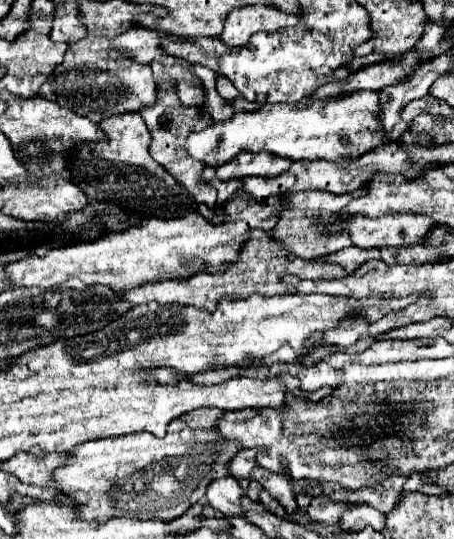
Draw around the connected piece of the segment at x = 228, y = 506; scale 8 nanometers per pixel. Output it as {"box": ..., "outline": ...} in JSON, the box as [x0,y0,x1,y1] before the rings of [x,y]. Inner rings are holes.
{"box":[205,476,243,516],"outline":[[[231,476],[213,480],[207,486],[205,498],[207,498],[207,502],[215,510],[219,510],[219,512],[223,512],[227,516],[239,516],[241,514],[241,498],[243,498],[243,492],[241,492],[237,480],[231,478]]]}

